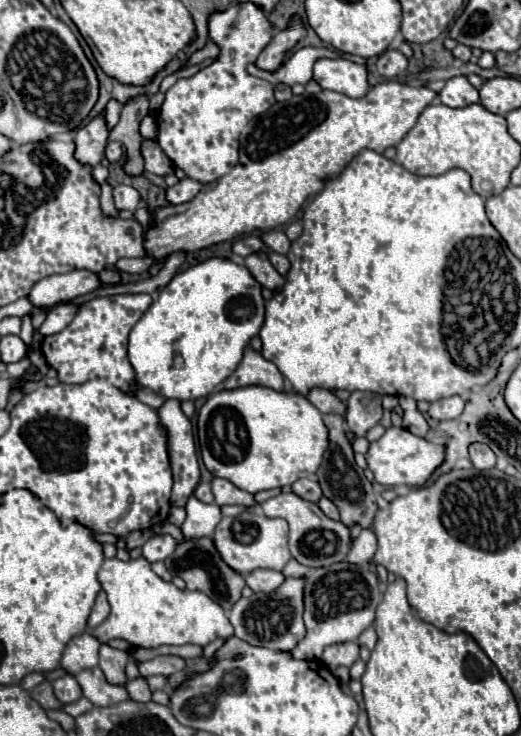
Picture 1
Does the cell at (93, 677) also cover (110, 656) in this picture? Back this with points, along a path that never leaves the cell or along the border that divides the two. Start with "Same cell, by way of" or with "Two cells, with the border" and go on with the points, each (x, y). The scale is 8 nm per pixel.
Two cells, with the border (99, 666), (100, 670), (104, 672), (104, 676), (106, 676), (106, 678), (108, 679), (108, 682), (111, 682), (112, 684), (126, 685)

